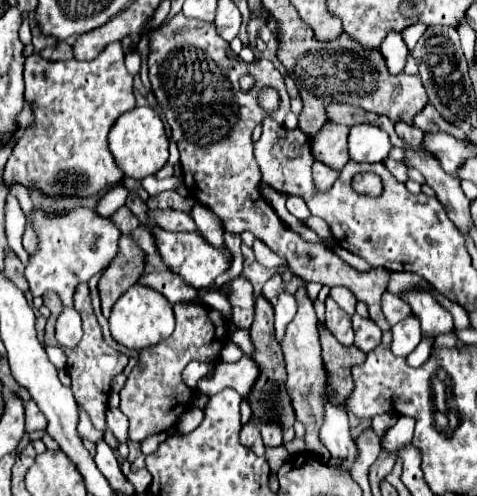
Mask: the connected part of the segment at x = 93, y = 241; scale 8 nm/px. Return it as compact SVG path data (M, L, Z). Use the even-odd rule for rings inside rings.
M74 208L70 214L48 218L42 212L32 212L34 226L40 238L40 250L26 266L26 280L32 294L56 290L62 298L64 310L72 310L72 294L80 282L88 282L94 274L106 268L118 252L120 232L112 220L98 216L88 208Z

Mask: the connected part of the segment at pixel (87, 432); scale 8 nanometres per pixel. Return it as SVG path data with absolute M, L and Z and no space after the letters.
M78 406L78 414L78 434L80 434L80 438L82 440L90 440L90 442L102 440L102 432L92 426L89 415L81 406Z

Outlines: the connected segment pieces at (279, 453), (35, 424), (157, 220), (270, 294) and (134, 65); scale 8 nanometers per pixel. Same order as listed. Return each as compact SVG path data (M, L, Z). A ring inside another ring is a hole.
M284 446L266 448L266 460L268 460L270 470L272 470L274 474L280 470L280 466L282 466L284 462L288 462L288 458L290 458L290 454L288 454L288 450L286 450Z
M28 400L26 404L24 404L24 408L26 408L26 432L34 432L34 430L46 430L46 418L44 418L44 414L40 412L40 408L36 406L36 402L32 402L32 400Z
M170 208L168 210L148 210L148 218L154 220L154 224L164 230L172 230L172 232L194 232L196 230L194 220L186 212L178 212Z
M275 273L263 286L262 294L272 304L277 304L279 294L285 290L282 277L279 273Z
M132 50L132 52L126 54L126 68L128 68L130 74L138 74L140 72L140 64L142 64L142 60L140 60L140 52L138 50Z

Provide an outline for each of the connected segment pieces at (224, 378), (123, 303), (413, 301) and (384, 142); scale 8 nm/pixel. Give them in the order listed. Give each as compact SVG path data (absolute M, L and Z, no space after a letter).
M240 358L234 364L220 362L214 368L210 378L204 376L198 382L198 390L212 396L212 394L218 394L224 388L234 388L244 398L252 390L258 374L260 374L260 370L258 370L258 366L252 358Z
M136 284L112 308L110 332L112 332L112 338L118 344L122 344L122 346L126 346L130 350L142 350L142 348L148 348L152 344L158 344L158 342L166 340L174 332L172 304L160 292Z
M414 288L408 294L402 292L400 298L420 318L420 322L422 322L422 336L440 336L440 334L450 332L454 328L452 314L442 304L438 304L436 298L430 296L430 292Z
M360 124L350 130L348 148L354 162L382 162L392 150L392 144L382 128Z

